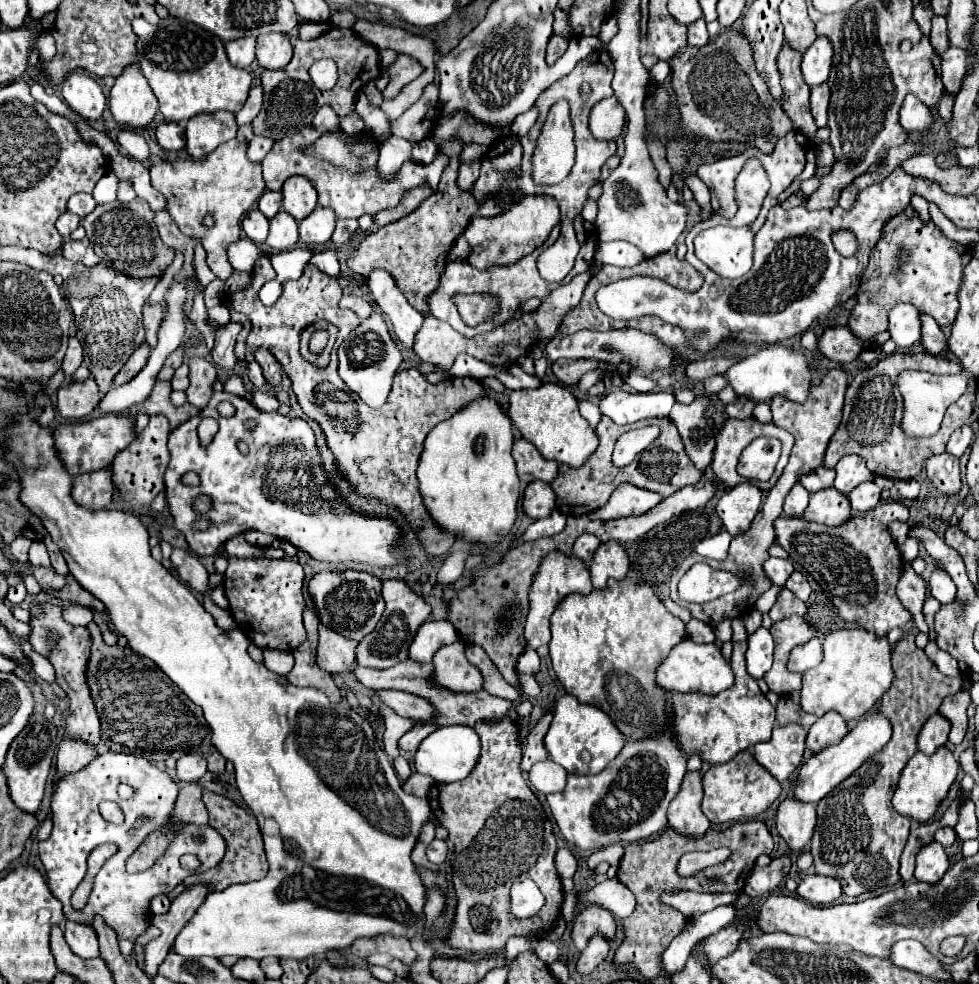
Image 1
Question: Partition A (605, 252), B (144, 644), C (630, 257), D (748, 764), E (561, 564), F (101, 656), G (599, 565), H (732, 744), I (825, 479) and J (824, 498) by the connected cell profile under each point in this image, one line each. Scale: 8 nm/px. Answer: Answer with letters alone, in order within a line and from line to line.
A C
B
D
E
F
G
H
I
J

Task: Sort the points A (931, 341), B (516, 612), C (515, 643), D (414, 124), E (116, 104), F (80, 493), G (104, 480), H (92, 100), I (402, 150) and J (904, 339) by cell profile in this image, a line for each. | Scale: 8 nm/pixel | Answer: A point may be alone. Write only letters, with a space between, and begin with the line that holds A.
A
B C
D
E
F G
H
I
J

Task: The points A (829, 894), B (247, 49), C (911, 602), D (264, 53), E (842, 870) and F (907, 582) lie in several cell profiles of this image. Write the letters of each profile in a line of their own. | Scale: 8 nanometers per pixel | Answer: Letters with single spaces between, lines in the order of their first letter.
A
B
C F
D
E

